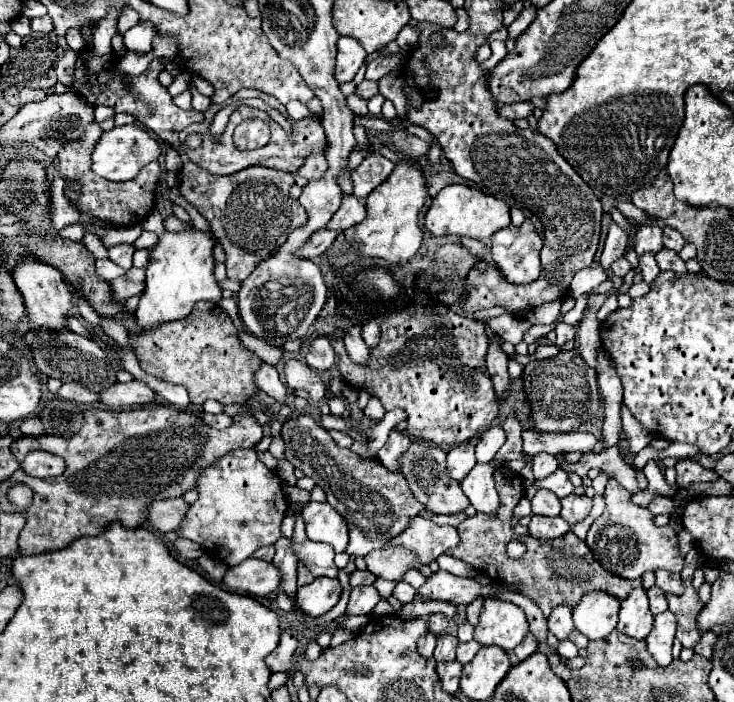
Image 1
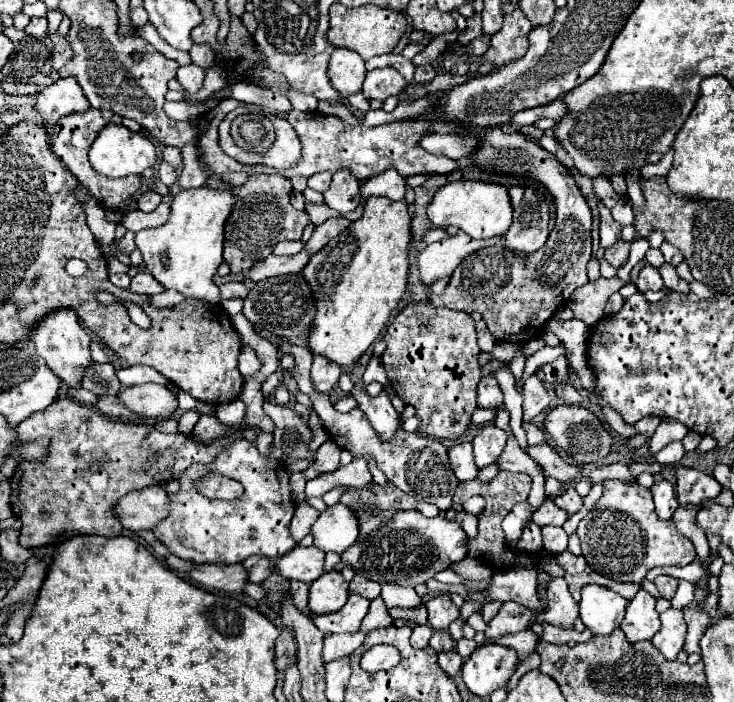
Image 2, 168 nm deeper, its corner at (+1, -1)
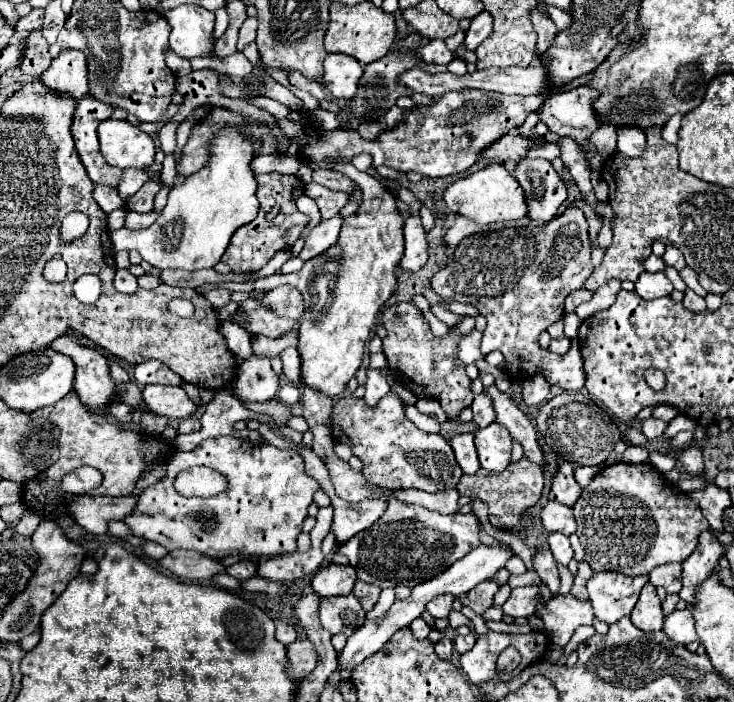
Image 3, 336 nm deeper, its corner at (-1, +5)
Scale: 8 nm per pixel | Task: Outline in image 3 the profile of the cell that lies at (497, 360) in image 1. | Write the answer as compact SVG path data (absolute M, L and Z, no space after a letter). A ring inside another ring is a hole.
M485 390L475 396L471 408L473 408L473 414L475 414L473 422L477 424L477 428L485 428L491 422L495 422L495 408L491 408L491 396L487 396Z

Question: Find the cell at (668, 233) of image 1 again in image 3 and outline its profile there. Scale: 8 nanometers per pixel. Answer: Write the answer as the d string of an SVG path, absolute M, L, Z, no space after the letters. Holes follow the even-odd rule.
M667 246L665 254L663 254L663 260L665 260L669 266L677 268L677 270L683 270L683 268L685 268L685 258L683 258L683 254L681 254L675 246Z

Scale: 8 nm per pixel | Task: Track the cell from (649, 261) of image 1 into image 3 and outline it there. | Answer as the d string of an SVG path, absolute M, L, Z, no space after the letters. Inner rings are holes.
M643 272L643 276L639 276L639 280L635 282L635 292L645 300L653 300L653 298L669 296L673 292L673 284L663 272L655 272L655 274Z

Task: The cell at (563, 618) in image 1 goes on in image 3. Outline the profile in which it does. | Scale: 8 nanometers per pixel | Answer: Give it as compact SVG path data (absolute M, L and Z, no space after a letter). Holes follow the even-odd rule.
M539 550L533 558L533 568L539 574L539 578L545 582L545 586L553 592L559 594L559 572L557 572L557 562L551 554L551 550Z

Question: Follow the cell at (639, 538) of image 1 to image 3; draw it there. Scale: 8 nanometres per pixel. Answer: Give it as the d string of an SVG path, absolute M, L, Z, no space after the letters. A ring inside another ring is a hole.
M619 462L601 472L583 488L573 506L577 536L585 548L585 562L595 570L621 572L625 576L649 574L655 566L683 562L695 548L699 534L709 528L689 496L671 486L663 474L645 464Z

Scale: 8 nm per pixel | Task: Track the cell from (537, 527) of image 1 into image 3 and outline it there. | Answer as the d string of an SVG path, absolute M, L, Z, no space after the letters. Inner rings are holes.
M551 532L549 534L549 548L551 548L555 560L563 566L567 566L569 560L573 558L573 548L569 544L569 538L563 536L561 532Z

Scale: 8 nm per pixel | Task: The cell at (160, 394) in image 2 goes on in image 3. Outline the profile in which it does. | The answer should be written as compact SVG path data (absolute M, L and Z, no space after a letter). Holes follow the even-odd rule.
M149 384L143 388L143 402L151 412L171 420L181 420L197 412L197 406L189 400L181 386Z

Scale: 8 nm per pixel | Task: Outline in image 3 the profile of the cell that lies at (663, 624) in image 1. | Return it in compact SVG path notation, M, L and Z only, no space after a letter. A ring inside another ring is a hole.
M673 610L671 614L665 616L665 622L663 622L663 632L675 640L677 644L683 644L687 646L689 642L695 642L697 640L697 634L695 634L695 620L691 616L689 610Z

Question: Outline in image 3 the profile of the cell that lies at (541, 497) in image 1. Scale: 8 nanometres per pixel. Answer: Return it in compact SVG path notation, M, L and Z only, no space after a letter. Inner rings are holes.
M547 502L545 508L541 510L541 522L547 532L563 532L563 534L573 534L577 530L573 510L565 504L559 502Z

